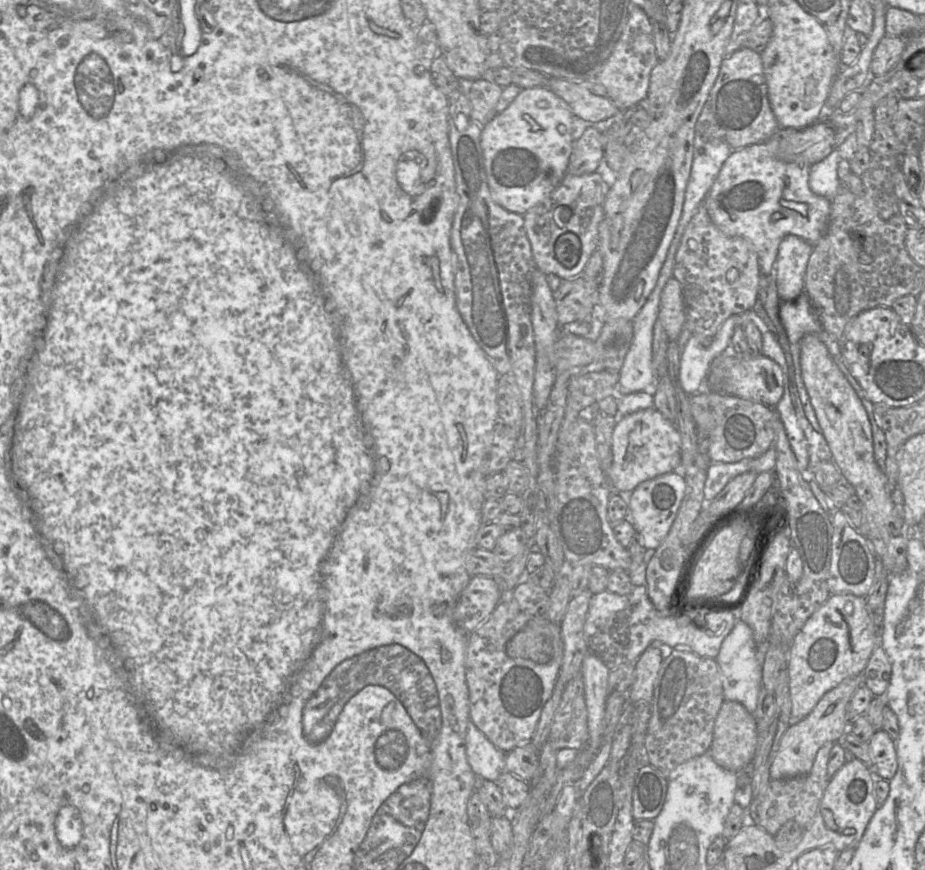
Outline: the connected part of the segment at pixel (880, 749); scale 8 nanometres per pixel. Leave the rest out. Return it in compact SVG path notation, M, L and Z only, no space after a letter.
M879 729L870 738L869 746L874 776L890 781L898 768L895 741L886 731Z

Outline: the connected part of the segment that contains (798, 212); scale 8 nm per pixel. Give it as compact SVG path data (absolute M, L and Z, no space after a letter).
M757 143L748 145L741 149L735 149L732 151L731 155L727 158L727 160L724 162L715 182L713 183L712 187L710 188L709 192L707 193L703 204L705 205L707 212L712 220L712 222L726 235L732 236L732 237L741 237L746 240L748 240L753 248L755 249L757 255L758 255L758 263L760 266L760 273L761 273L761 279L763 278L771 278L773 275L773 272L775 272L775 262L778 255L778 248L781 243L781 241L789 234L797 235L800 238L804 239L811 245L815 246L818 241L821 239L821 237L824 235L828 220L831 212L831 200L819 196L812 192L812 190L809 187L809 174L810 174L810 166L803 166L795 163L787 163L784 161L781 161L774 156L772 156L770 153L768 153L765 150L765 146L763 143Z

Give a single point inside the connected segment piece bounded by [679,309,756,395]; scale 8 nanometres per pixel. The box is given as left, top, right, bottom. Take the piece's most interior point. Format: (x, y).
(695, 360)

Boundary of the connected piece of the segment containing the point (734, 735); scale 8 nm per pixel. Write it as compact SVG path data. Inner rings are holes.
M724 700L717 714L713 740L709 754L721 767L733 772L745 772L751 766L759 746L757 720L743 704L737 701Z

